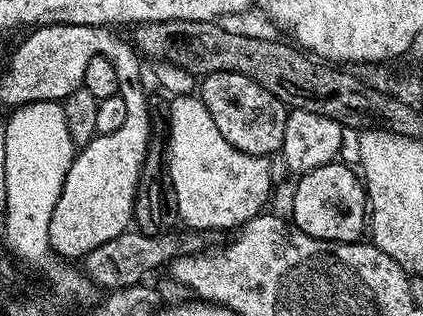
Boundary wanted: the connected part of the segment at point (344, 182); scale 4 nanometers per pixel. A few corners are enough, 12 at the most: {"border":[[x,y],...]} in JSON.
{"border":[[335,161],[294,187],[294,226],[331,243],[368,227],[366,189]]}

